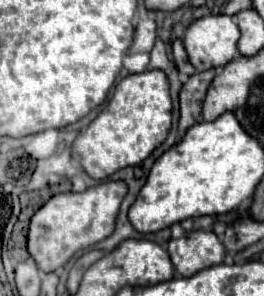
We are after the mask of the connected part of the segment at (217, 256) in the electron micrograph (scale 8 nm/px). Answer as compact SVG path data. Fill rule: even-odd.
M189 231L181 239L169 241L169 257L179 275L191 277L199 269L219 265L225 257L225 247L213 231Z

